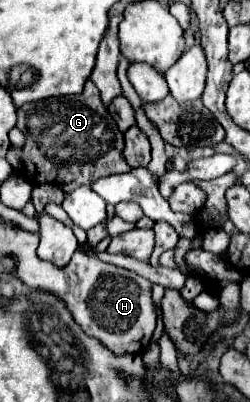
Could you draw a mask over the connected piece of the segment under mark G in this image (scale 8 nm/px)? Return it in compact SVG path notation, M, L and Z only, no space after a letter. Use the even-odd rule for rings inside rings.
M91 81L85 83L81 95L25 103L17 109L17 129L21 129L27 137L27 143L23 147L23 177L33 185L51 183L69 193L75 187L89 185L99 177L127 173L131 169L123 157L123 133L113 125L111 115L99 97L99 89Z

